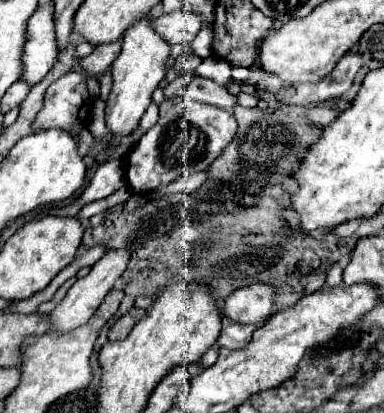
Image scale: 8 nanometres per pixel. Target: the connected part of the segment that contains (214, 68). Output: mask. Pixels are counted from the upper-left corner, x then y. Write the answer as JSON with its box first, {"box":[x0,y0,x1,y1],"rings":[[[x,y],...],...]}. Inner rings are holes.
{"box":[196,56,234,86],"rings":[[[210,56],[210,58],[206,58],[206,60],[196,68],[196,74],[198,74],[198,76],[214,78],[214,82],[226,86],[226,84],[232,80],[232,70],[234,70],[234,66],[232,66],[228,60]]]}

